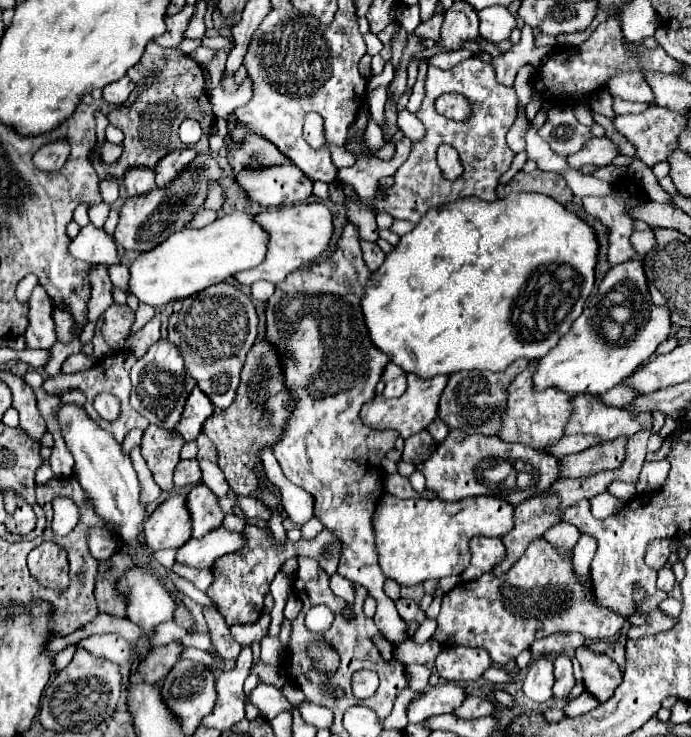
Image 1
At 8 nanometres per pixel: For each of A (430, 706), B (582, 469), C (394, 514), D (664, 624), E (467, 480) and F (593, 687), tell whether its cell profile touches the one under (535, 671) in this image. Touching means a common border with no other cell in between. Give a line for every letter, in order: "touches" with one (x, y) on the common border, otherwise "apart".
A: apart
B: apart
C: apart
D: apart
E: apart
F: apart

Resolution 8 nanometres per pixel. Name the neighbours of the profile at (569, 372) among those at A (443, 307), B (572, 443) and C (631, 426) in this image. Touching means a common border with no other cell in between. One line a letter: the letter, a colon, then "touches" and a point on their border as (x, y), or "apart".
A: touches (569, 328)
B: apart
C: touches (585, 393)

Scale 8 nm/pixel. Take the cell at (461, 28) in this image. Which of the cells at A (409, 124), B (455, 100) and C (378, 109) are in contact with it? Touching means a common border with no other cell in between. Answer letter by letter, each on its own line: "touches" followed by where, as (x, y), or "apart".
A: apart
B: apart
C: apart

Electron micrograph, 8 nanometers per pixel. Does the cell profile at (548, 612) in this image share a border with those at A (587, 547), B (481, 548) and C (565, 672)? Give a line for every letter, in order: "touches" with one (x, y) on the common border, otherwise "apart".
A: touches (575, 574)
B: touches (477, 577)
C: apart

